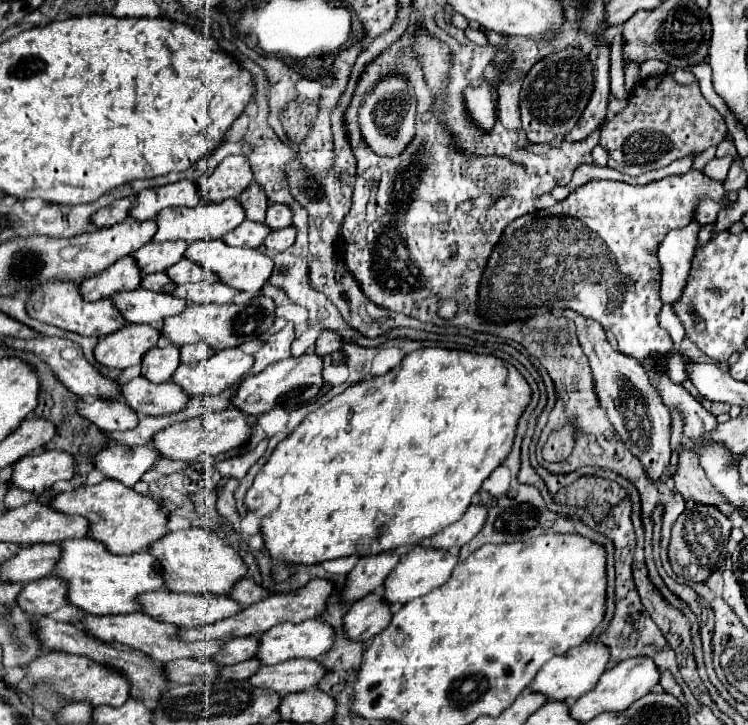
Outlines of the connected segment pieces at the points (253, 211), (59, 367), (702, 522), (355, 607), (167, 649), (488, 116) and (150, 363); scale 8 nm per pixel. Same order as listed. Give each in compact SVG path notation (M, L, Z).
M252 183L244 189L244 193L240 195L240 203L246 209L246 219L264 221L266 209L268 209L268 199L264 199L264 191L260 191L258 183Z
M40 337L40 339L32 339L32 341L24 341L24 339L4 339L6 345L14 347L14 349L26 349L36 353L42 361L46 361L52 371L56 373L56 377L78 397L82 399L116 399L116 401L124 401L124 395L120 391L118 381L104 377L98 369L94 369L86 359L84 353L80 351L80 345L68 341L68 339L60 339L60 337Z
M690 503L690 509L686 509L672 527L668 557L674 573L688 581L706 581L710 573L716 571L718 563L726 557L724 543L730 537L730 529L732 529L730 517L724 517L724 513L718 507Z
M368 593L364 599L352 603L350 611L344 617L346 635L354 641L368 641L378 635L392 619L392 611L380 593Z
M128 613L128 615L108 615L108 617L98 617L98 615L88 615L82 619L82 623L86 625L88 633L110 643L110 641L118 641L122 645L130 645L134 649L144 651L146 655L192 655L192 659L210 659L212 655L216 655L216 651L220 649L220 645L224 645L220 639L212 639L212 641L182 641L178 639L178 631L180 627L172 627L170 623L160 623L158 619L152 619L150 615L144 613Z
M482 83L478 87L470 87L464 91L464 101L470 111L470 117L478 127L490 131L496 117L496 93L492 83Z
M154 347L142 359L142 375L152 383L170 381L178 369L178 347Z

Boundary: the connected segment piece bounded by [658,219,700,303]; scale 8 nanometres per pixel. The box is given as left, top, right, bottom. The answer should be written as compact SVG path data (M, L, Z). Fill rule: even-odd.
M694 219L684 229L668 231L664 241L660 243L660 265L662 265L662 285L660 297L664 303L674 303L684 287L684 281L690 271L690 259L696 247L696 237L700 231L700 223Z

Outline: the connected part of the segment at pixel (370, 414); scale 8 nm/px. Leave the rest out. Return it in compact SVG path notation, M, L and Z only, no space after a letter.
M422 347L412 353L408 353L398 367L388 371L380 377L370 377L366 381L350 385L344 393L336 395L328 403L324 403L320 409L312 411L286 439L282 439L268 463L260 469L256 475L252 487L246 493L246 505L248 509L260 509L264 513L262 519L262 535L266 537L266 549L274 559L282 559L286 563L322 563L328 559L348 557L348 555L376 555L398 547L412 547L416 541L424 537L432 537L446 525L458 521L464 511L468 509L472 495L480 491L482 483L490 477L490 473L508 457L516 427L526 411L528 403L532 399L532 389L528 381L520 375L520 371L514 365L504 363L502 359L494 355L484 353L470 353L462 349L442 349L442 347Z

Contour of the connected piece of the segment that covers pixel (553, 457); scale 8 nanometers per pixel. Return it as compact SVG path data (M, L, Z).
M568 423L564 429L552 433L542 447L542 457L546 461L562 461L572 451L572 423Z

